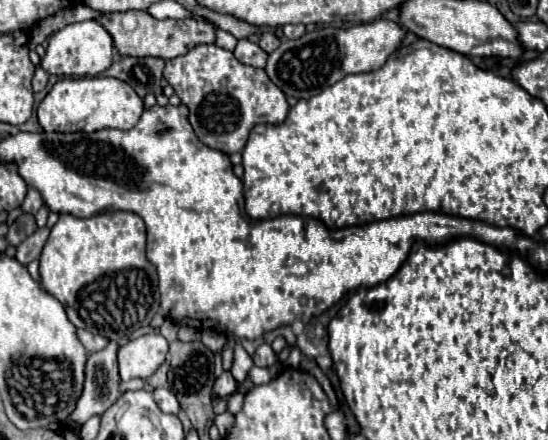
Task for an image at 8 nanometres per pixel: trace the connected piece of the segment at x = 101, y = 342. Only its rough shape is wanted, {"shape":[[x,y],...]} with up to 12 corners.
{"shape":[[77,329],[77,337],[87,351],[99,351],[107,345],[105,337]]}

